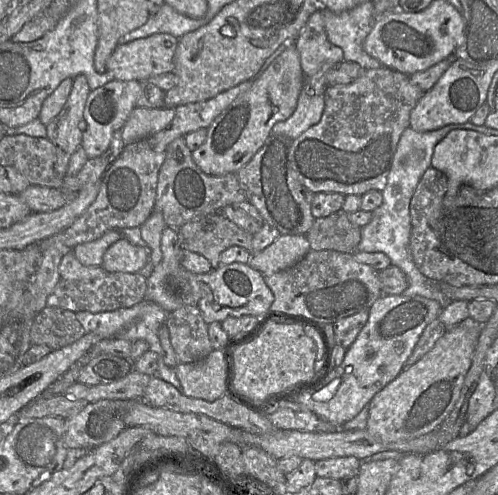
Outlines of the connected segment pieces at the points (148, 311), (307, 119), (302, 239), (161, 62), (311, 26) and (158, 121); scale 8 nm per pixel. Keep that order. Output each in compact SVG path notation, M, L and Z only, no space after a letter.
M144 299L142 302L130 308L122 308L99 313L81 311L76 313L76 317L86 333L95 333L100 337L100 339L122 338L131 343L134 343L137 340L145 340L149 345L149 350L152 350L159 356L157 376L172 384L176 389L182 392L183 389L177 377L175 368L171 368L164 363L163 349L158 336L159 329L163 324L166 324L169 314L169 312L165 311L156 303Z
M301 90L293 114L288 119L274 124L271 134L284 135L294 140L319 122L323 109L323 95L309 96Z
M280 235L264 250L251 255L248 264L264 276L269 276L292 267L310 250L305 235Z
M157 33L118 44L106 61L107 70L116 80L121 81L144 81L152 76L172 72L178 41L171 34Z
M320 5L311 13L300 34L290 44L294 44L299 53L304 77L314 75L322 66L334 66L344 61L342 49L328 40Z
M135 107L121 128L126 145L146 139L167 127L175 116L175 108Z

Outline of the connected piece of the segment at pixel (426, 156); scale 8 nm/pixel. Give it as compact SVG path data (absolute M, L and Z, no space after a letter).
M466 122L464 124L450 124L429 132L416 132L409 127L403 131L393 156L386 186L381 191L382 203L372 211L370 222L360 228L361 240L356 249L356 251L360 252L382 252L387 255L391 264L400 268L407 276L408 287L402 292L402 295L422 296L433 299L438 301L442 308L451 301L444 296L433 281L421 274L412 259L410 251L411 224L409 206L421 177L431 167L431 158L437 143L452 130L471 130L475 127L478 126Z

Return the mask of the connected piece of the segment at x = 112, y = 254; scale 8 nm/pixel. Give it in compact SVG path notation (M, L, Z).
M121 239L105 251L102 268L106 272L137 273L145 266L148 258L148 248Z

